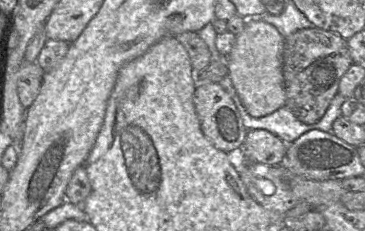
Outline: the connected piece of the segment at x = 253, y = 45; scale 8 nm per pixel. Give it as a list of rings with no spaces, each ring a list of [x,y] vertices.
[[[247,19],[243,31],[226,57],[228,74],[246,111],[256,118],[264,117],[286,104],[283,77],[285,38],[273,25],[259,19]]]

